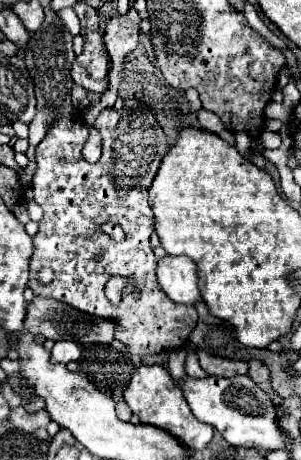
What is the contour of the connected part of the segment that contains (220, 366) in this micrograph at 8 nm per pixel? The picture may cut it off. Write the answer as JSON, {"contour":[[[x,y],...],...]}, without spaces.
{"contour":[[[197,351],[199,355],[199,365],[207,375],[215,377],[235,377],[235,375],[245,375],[247,373],[247,363],[245,361],[231,361],[231,359],[221,359],[215,355],[209,355],[205,351]]]}

